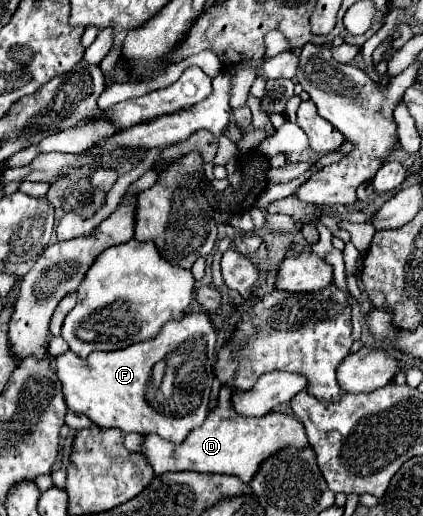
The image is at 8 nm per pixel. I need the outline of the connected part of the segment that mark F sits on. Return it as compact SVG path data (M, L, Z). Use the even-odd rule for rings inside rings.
M186 312L180 320L166 322L156 338L132 344L114 352L94 352L88 358L78 358L66 352L56 358L58 378L64 386L64 398L70 410L88 416L100 428L118 428L124 434L138 432L142 436L158 434L164 440L182 444L186 436L198 428L208 414L208 398L214 380L216 332L204 312Z

